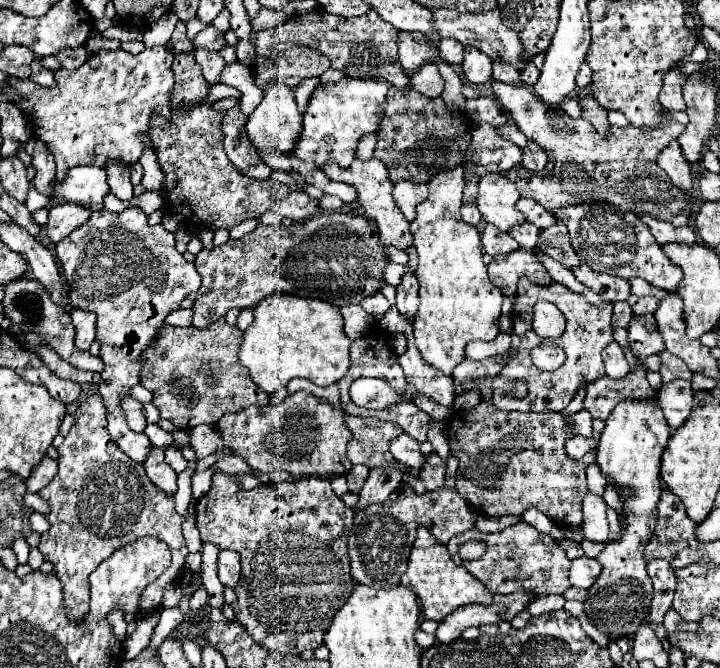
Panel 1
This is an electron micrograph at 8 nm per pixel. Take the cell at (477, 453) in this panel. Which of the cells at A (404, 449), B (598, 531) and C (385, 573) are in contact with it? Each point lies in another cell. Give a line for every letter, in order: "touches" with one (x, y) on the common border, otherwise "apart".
A: apart
B: touches (582, 508)
C: touches (455, 486)

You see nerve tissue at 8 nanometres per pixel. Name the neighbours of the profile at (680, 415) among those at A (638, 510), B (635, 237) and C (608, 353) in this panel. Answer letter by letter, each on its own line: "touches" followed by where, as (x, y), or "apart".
A: touches (663, 414)
B: apart
C: apart

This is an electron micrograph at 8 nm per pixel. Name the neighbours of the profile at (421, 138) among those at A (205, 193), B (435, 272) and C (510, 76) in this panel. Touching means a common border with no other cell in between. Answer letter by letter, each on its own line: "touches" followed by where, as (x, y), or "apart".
A: apart
B: touches (442, 170)
C: apart

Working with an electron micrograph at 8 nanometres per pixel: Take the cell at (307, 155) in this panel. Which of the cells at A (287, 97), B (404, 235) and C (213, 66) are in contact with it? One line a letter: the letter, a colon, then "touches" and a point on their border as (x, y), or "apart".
A: touches (299, 134)
B: touches (338, 165)
C: apart

